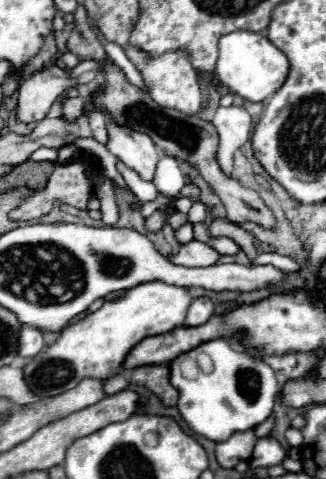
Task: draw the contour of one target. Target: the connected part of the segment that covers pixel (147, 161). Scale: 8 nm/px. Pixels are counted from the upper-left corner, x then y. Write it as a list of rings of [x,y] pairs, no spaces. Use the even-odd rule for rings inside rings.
[[[106,115],[108,143],[106,149],[116,155],[126,167],[134,169],[142,179],[152,181],[158,163],[158,149],[146,133],[136,133],[126,125],[118,125],[114,117]]]

